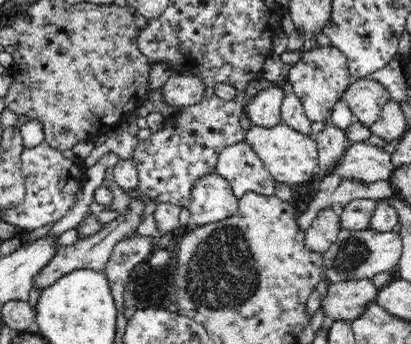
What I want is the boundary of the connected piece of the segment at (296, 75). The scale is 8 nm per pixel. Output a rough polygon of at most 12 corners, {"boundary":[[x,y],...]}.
{"boundary":[[332,44],[286,67],[285,81],[311,122],[330,120],[352,84]]}

